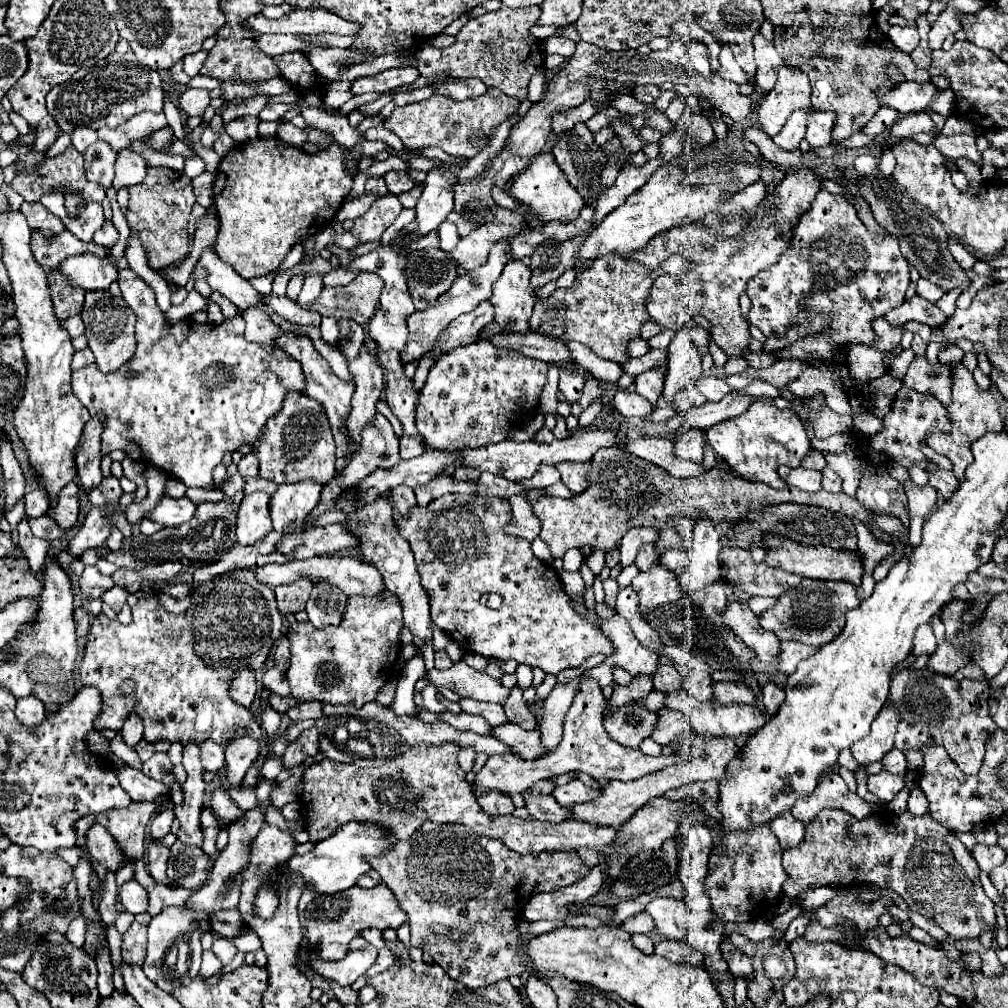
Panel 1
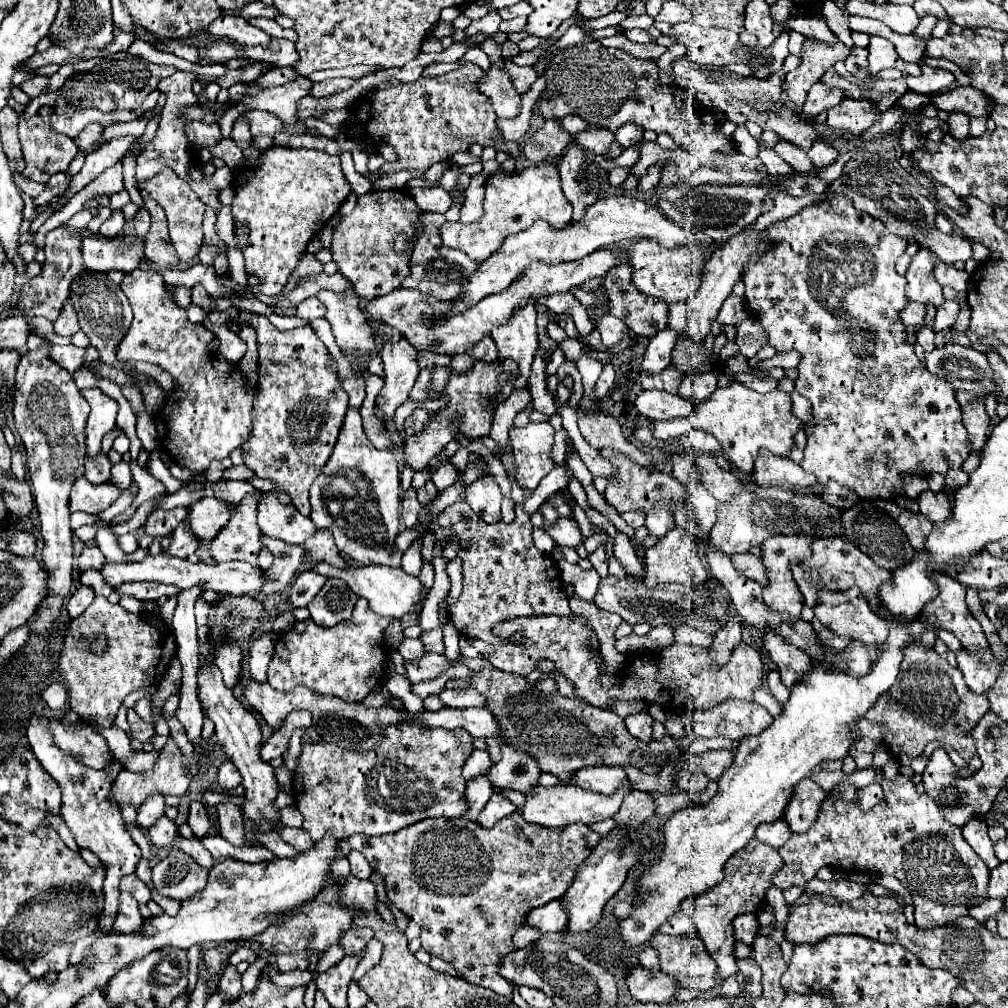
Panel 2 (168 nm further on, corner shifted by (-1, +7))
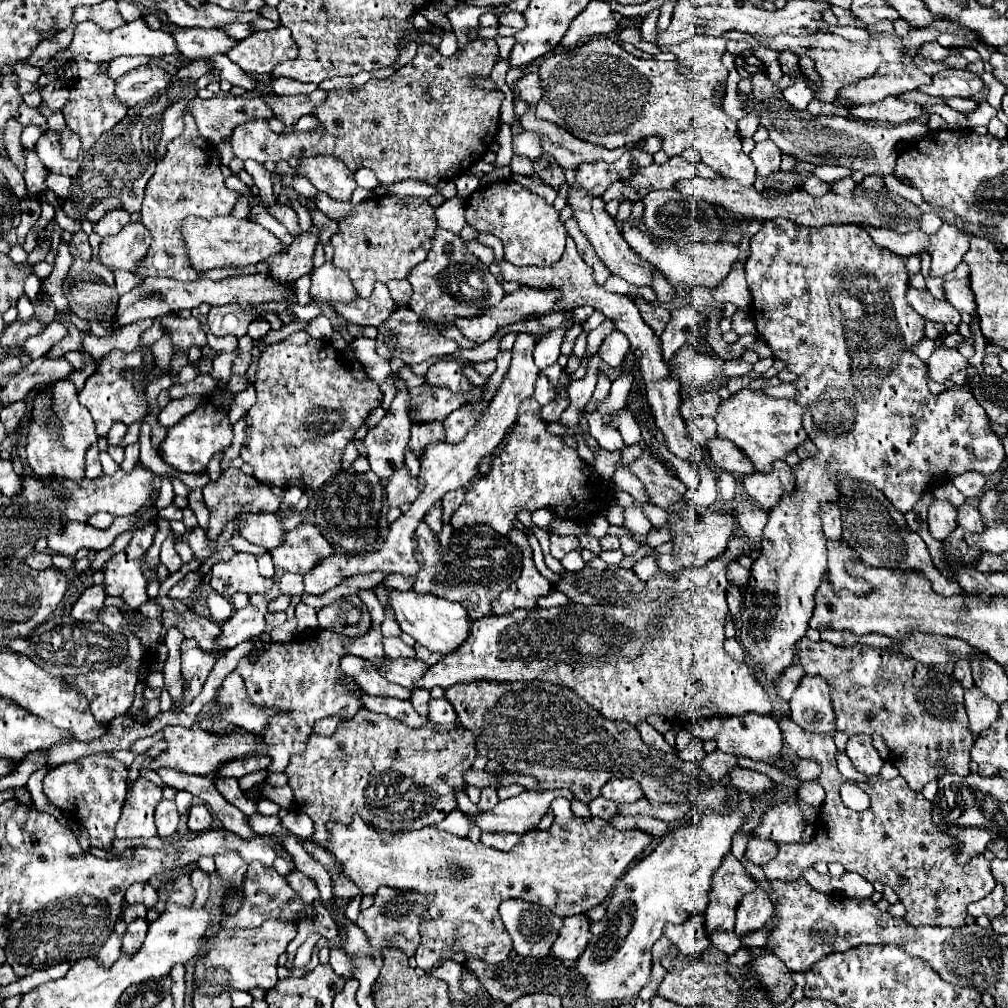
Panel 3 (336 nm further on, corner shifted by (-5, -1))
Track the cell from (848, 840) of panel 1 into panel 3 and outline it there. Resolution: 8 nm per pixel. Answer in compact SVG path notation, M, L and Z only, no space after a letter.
M779 716L777 722L785 744L795 756L821 762L823 772L819 782L827 792L827 798L813 824L815 834L811 842L779 844L777 856L763 866L765 876L771 882L795 882L803 876L805 868L811 868L815 862L839 862L847 872L857 872L867 882L879 880L883 886L891 886L905 904L905 920L909 920L911 926L965 926L967 906L985 898L995 888L991 862L985 860L983 854L975 854L969 862L959 864L957 856L961 844L953 836L937 830L937 824L931 820L933 804L927 802L921 792L913 792L901 776L889 782L877 780L873 784L859 784L859 788L867 792L871 806L863 812L849 810L839 796L839 786L847 780L837 770L837 748L833 738L803 730L791 716Z

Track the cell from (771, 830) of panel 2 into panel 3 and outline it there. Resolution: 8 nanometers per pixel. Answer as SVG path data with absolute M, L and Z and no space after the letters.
M751 836L745 856L747 856L751 862L763 866L763 864L767 864L769 860L773 860L773 858L777 856L777 850L779 850L779 848L777 848L777 844L775 844L773 840L759 838L759 836Z

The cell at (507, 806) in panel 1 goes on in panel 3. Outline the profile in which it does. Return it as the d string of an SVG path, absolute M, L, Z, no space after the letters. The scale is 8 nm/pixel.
M483 832L481 842L495 850L511 850L519 842L519 836L513 836L509 832Z

